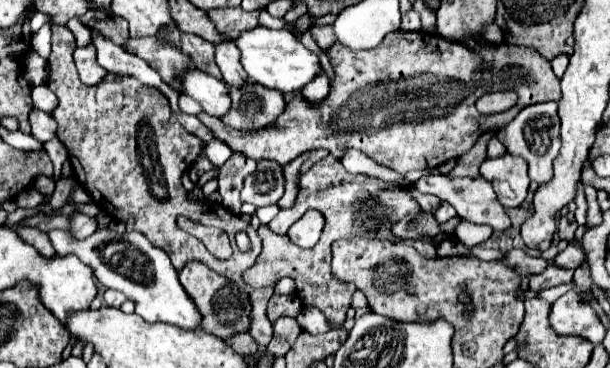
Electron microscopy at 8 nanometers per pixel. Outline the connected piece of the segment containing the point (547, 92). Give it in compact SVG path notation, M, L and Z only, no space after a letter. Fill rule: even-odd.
M400 29L386 35L386 39L376 49L350 51L342 45L334 45L326 55L332 63L334 79L330 83L330 93L320 103L310 103L300 93L296 93L292 101L286 105L286 111L272 125L258 131L239 132L224 125L222 119L205 112L199 113L198 118L208 126L208 129L214 131L214 135L220 141L230 143L232 151L244 153L254 161L272 159L278 161L280 165L286 165L300 153L312 149L328 149L330 155L340 159L344 149L354 147L372 157L374 161L378 161L380 165L386 165L398 171L400 175L406 175L408 171L424 169L424 165L428 169L436 169L448 159L466 153L470 147L474 147L482 133L504 127L526 105L560 99L560 83L550 67L550 61L546 61L542 55L538 55L538 51L530 47L514 47L512 43L502 45L482 43L478 49L468 49L464 43L446 39L436 33L432 35L424 31ZM490 91L514 91L518 95L518 103L504 113L482 117L476 111L474 103L478 97Z

